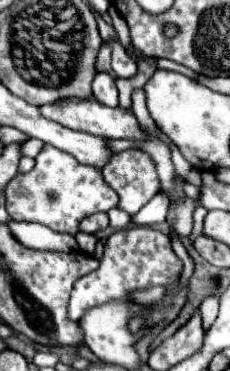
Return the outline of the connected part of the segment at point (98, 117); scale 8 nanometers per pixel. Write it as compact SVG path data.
M94 99L86 101L70 101L70 105L62 105L62 109L54 109L54 105L44 105L42 115L50 117L52 121L58 121L60 125L66 125L68 129L74 131L84 131L96 137L108 137L108 139L130 139L130 141L146 141L148 135L146 131L138 125L132 109L122 109L122 107L104 107L98 105Z

